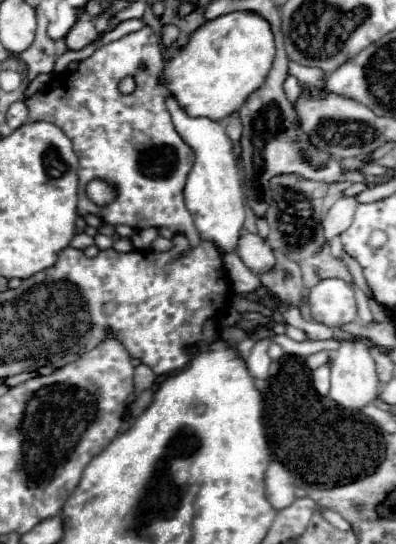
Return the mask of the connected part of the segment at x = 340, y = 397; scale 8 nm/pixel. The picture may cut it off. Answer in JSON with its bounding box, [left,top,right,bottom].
[329,341,379,411]

